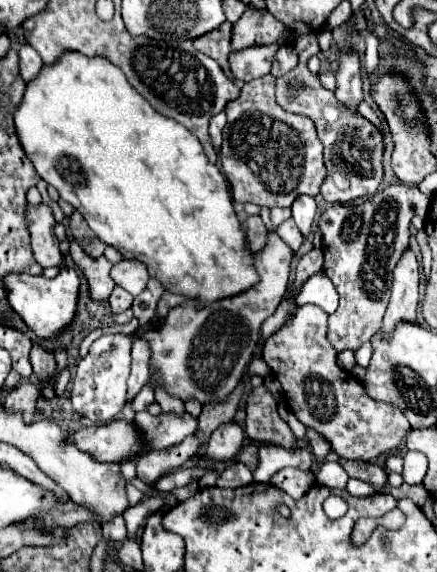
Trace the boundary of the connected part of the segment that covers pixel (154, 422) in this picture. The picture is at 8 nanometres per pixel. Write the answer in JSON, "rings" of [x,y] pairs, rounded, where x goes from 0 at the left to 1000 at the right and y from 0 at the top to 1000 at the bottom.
{"rings":[[[327,719],[327,722],[309,722],[309,743],[318,743],[318,750],[327,750],[327,757],[336,757],[336,778],[346,778],[341,788],[387,788],[396,785],[400,778],[410,778],[423,764],[442,760],[446,750],[451,750],[451,733],[442,733],[432,722],[423,722],[419,729],[410,726],[359,726],[350,729],[346,722]]]}

